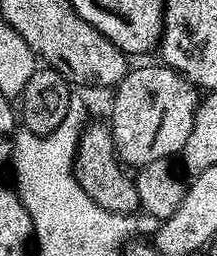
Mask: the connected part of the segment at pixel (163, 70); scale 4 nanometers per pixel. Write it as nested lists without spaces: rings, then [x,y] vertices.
[[[165,66],[157,67],[131,67],[112,92],[114,105],[110,108],[108,123],[114,136],[113,151],[126,166],[177,157],[192,134],[199,93],[179,72]]]

